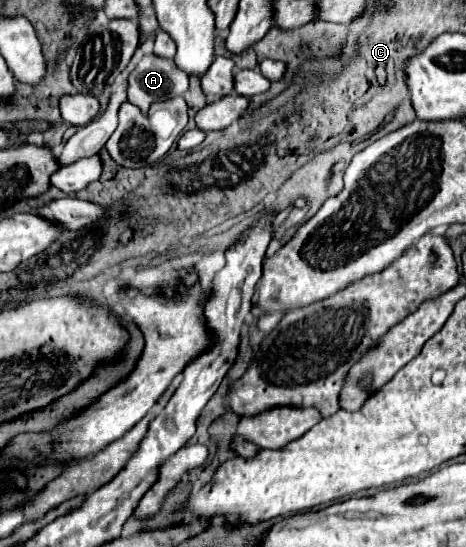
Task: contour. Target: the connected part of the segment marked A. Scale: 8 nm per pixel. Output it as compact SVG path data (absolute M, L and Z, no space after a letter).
M144 55L128 73L128 101L142 111L146 111L156 101L166 101L178 95L184 95L188 91L188 73L176 67L174 59L164 59L158 55Z

